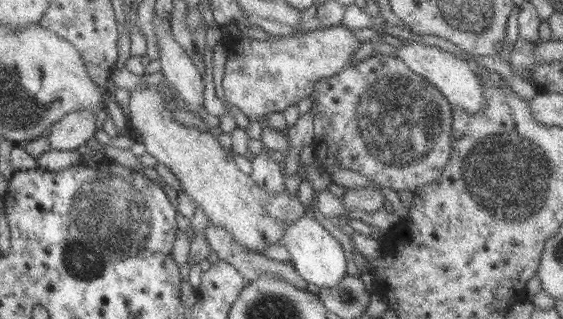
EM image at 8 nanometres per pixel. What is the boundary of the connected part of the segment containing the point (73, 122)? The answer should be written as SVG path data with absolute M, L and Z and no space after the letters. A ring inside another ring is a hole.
M89 110L65 114L44 135L51 150L71 151L86 144L97 130L97 115Z

